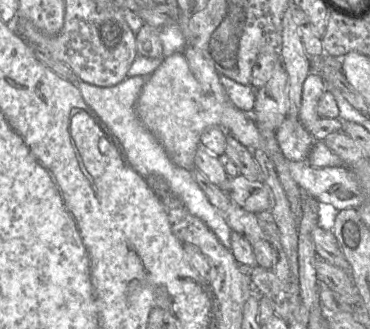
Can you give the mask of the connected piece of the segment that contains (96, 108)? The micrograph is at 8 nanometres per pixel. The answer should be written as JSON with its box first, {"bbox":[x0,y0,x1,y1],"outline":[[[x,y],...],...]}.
{"bbox":[78,76,238,248],"outline":[[[128,76],[119,84],[112,87],[100,87],[81,81],[78,89],[86,104],[95,112],[118,140],[124,155],[134,170],[145,179],[159,179],[165,183],[169,191],[175,194],[187,210],[201,219],[216,234],[227,248],[230,235],[238,234],[228,225],[224,213],[216,209],[208,200],[205,193],[196,183],[192,170],[176,165],[161,143],[152,136],[141,124],[136,113],[136,103],[142,87],[148,77]]]}

